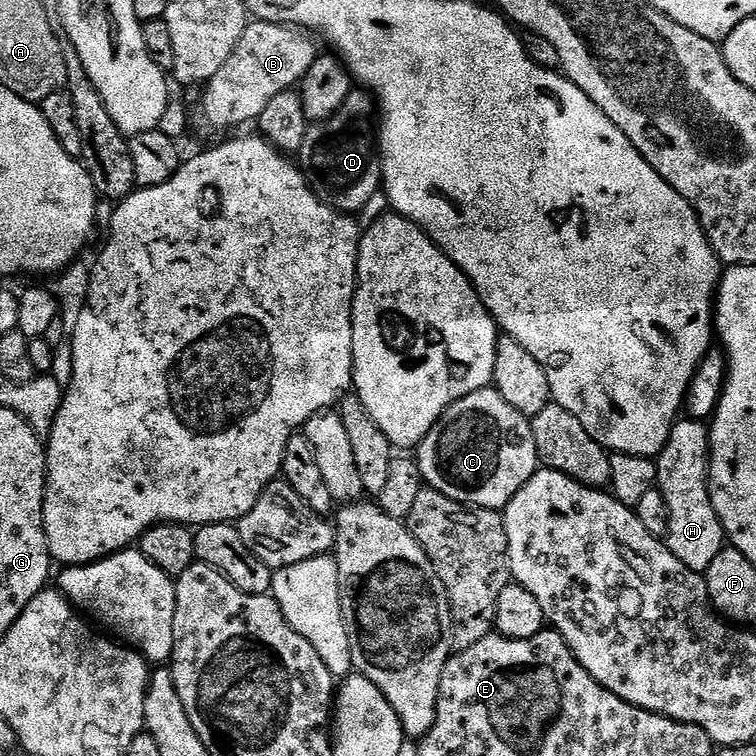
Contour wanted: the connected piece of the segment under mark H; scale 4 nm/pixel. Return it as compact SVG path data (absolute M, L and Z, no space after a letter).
M687 418L677 419L670 430L670 438L666 446L660 451L660 455L655 457L656 462L656 482L660 492L666 498L666 506L670 506L670 530L666 537L668 549L690 570L698 573L705 573L718 558L718 554L726 546L724 527L710 502L708 493L708 434L710 428L703 420L689 420Z

